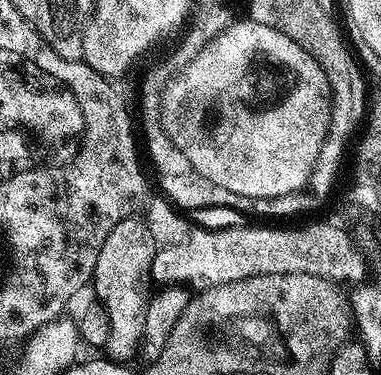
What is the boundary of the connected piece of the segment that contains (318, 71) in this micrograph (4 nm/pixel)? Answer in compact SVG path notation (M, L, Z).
M244 18L244 23L238 23L238 21L232 22L231 25L224 29L223 32L215 39L211 41L210 44L201 52L200 56L197 57L195 61L183 73L177 76L174 80L172 80L170 87L167 88L166 95L163 97L163 105L162 105L162 123L163 130L165 132L166 137L171 138L171 143L176 147L177 150L180 151L181 154L187 158L185 161L186 166L196 171L203 177L209 177L210 180L214 182L214 184L221 185L222 188L229 189L231 193L240 194L241 197L249 197L249 198L277 198L282 195L293 195L299 192L302 192L304 188L308 186L310 181L310 175L314 171L314 167L317 165L317 161L321 158L323 154L323 142L327 140L327 133L330 129L330 117L331 117L331 89L329 87L329 82L326 80L326 73L323 71L323 67L319 64L314 57L312 57L309 53L305 51L300 45L297 45L296 41L290 39L289 36L286 36L285 33L278 32L274 27L270 27L269 25L257 24L254 20L250 18Z

